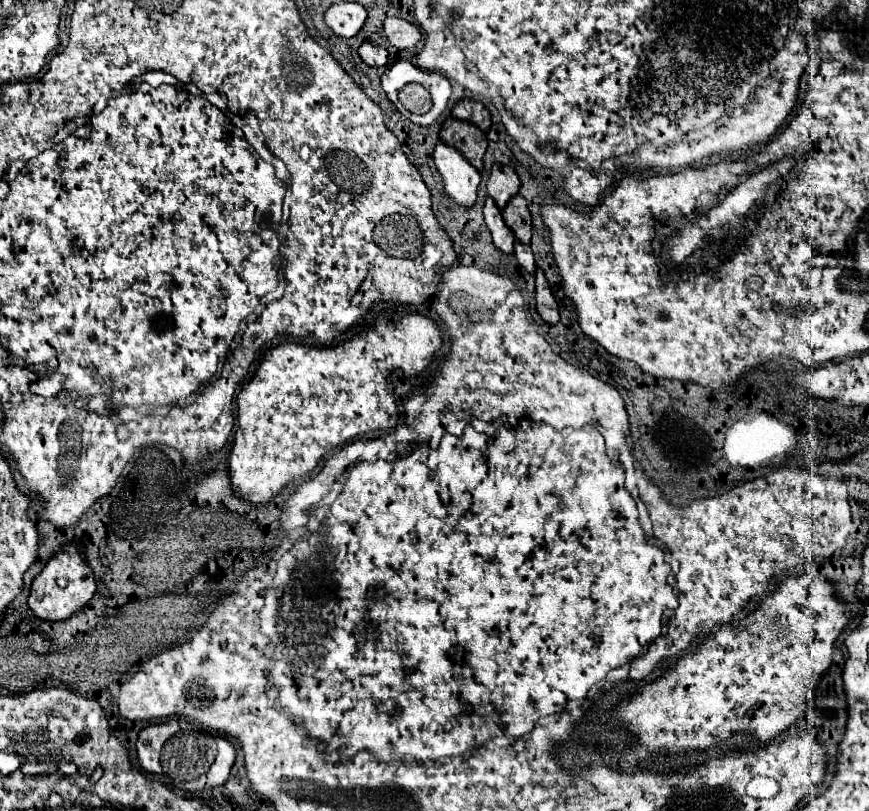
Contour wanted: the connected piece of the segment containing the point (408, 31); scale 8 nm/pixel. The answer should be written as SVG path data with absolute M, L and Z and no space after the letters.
M387 17L385 19L385 37L391 45L399 49L413 49L417 41L421 39L421 31L417 25L399 19L399 17Z

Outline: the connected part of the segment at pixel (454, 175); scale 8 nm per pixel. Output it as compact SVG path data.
M437 143L433 153L435 165L443 177L443 185L447 195L461 207L471 209L477 201L477 187L479 187L479 173L459 151L445 143Z

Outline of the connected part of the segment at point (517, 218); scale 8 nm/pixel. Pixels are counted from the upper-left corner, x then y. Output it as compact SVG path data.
M515 195L507 207L503 209L503 219L507 227L513 231L517 241L529 245L531 243L531 213L527 201L521 195Z

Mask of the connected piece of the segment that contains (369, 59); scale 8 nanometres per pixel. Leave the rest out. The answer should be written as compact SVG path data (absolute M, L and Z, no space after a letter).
M363 43L359 47L359 55L361 55L361 59L369 67L383 67L383 65L387 65L387 51L385 51L385 47L371 45L371 43Z

